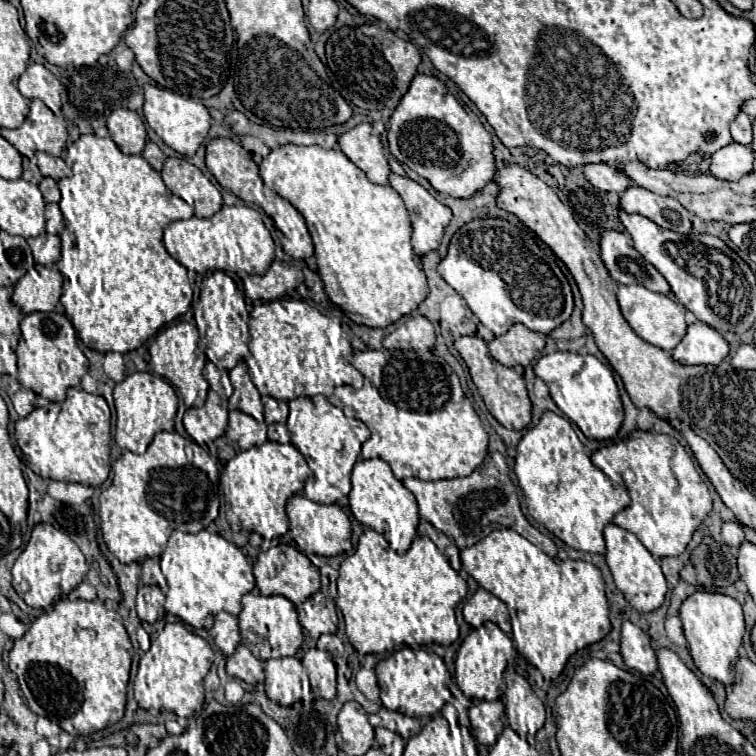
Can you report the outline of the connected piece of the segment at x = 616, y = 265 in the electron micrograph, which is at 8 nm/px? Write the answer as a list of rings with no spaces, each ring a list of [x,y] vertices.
[[[606,229],[600,235],[600,259],[614,281],[622,285],[638,283],[650,291],[670,295],[668,281],[636,253],[628,233]]]

